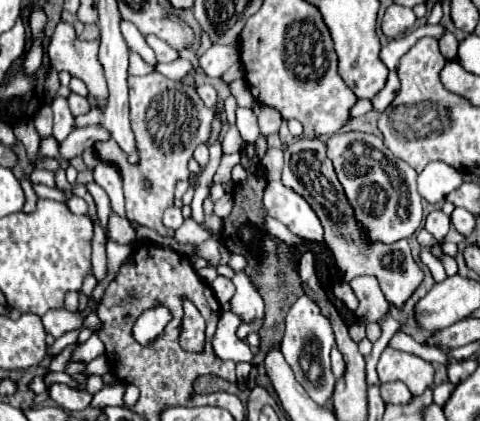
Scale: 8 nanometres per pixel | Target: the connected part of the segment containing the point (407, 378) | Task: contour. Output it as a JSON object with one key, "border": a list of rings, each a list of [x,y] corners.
{"border":[[[387,347],[379,359],[377,373],[383,383],[403,381],[413,395],[423,395],[425,389],[429,389],[433,385],[435,369],[429,361],[425,361],[417,355]]]}

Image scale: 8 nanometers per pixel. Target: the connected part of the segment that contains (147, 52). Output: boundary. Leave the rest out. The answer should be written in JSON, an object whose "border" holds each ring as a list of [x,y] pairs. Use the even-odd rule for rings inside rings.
{"border":[[[121,19],[121,33],[123,33],[123,39],[125,39],[125,43],[127,43],[127,47],[129,47],[131,51],[139,53],[139,55],[141,55],[147,63],[151,63],[151,65],[157,63],[153,51],[147,47],[143,35],[137,31],[137,27],[133,27],[133,23]]]}

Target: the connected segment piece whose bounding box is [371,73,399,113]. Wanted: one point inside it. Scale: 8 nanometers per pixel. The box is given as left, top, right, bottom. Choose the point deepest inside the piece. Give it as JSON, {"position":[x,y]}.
{"position":[385,96]}

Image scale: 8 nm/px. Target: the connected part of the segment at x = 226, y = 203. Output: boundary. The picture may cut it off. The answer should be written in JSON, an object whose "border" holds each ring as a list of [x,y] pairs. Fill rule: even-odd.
{"border":[[[225,195],[225,199],[219,199],[217,203],[214,203],[213,213],[221,219],[225,219],[231,213],[231,207],[233,207],[233,201],[229,195]]]}

